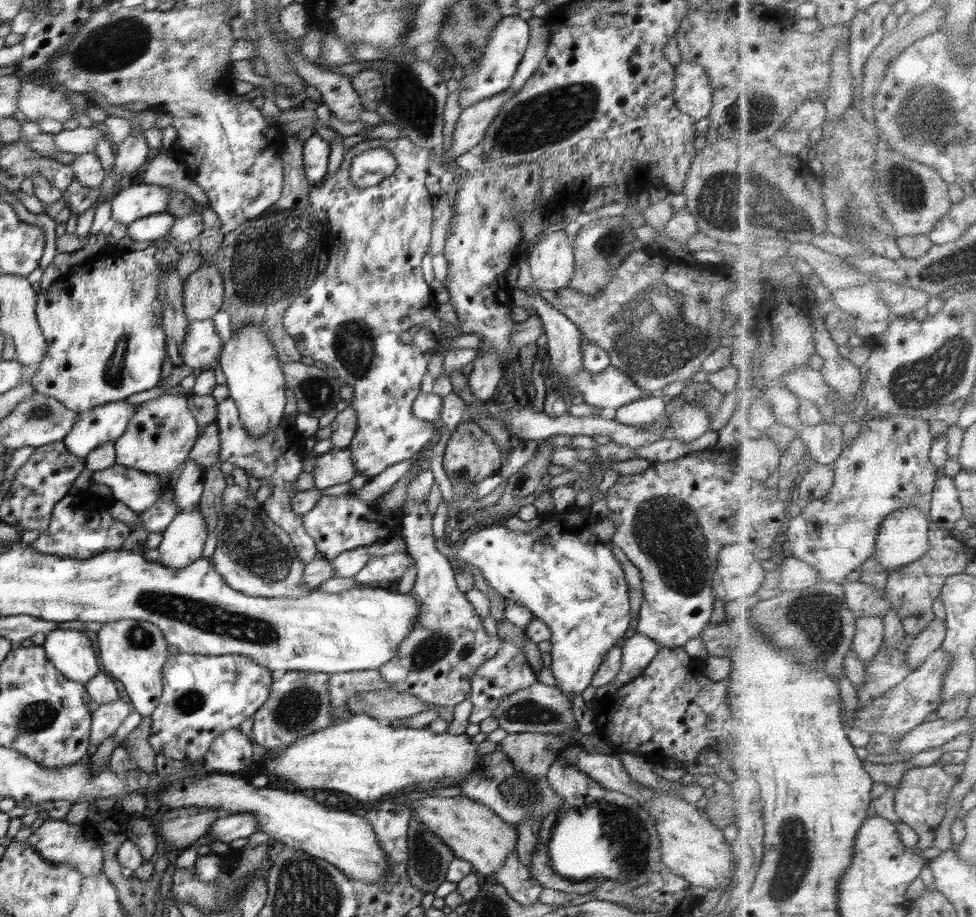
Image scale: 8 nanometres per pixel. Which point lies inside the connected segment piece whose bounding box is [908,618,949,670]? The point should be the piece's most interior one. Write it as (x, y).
(932, 638)

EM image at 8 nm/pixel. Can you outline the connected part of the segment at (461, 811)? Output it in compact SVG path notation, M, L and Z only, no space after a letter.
M426 796L422 800L408 802L408 810L412 818L420 820L432 834L440 837L456 857L472 864L473 872L484 874L491 879L497 870L504 866L505 859L515 850L518 839L516 827L501 820L488 806L479 804L466 796L443 798L442 796Z

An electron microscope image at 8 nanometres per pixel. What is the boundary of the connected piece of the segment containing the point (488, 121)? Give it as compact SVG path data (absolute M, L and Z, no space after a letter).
M511 88L506 89L496 96L492 95L492 98L482 99L462 109L452 133L453 143L448 149L453 159L484 140L486 129L495 121L496 115L500 114L502 107L515 93Z

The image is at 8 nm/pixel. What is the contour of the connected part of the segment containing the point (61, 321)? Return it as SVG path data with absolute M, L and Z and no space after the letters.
M152 244L144 250L131 250L121 256L109 256L107 252L99 255L97 258L90 258L84 266L80 266L76 272L66 272L61 274L60 278L54 282L44 292L40 292L36 298L36 321L38 327L42 330L42 335L46 340L46 354L42 362L39 362L38 370L32 375L31 385L35 388L35 392L56 398L68 410L72 410L78 414L92 410L96 406L104 406L105 403L122 402L130 398L136 392L144 392L150 390L154 386L159 386L162 379L161 368L166 358L166 336L164 328L162 328L162 308L160 308L160 300L158 300L158 281L160 275L164 271L163 265L154 257L157 246Z

